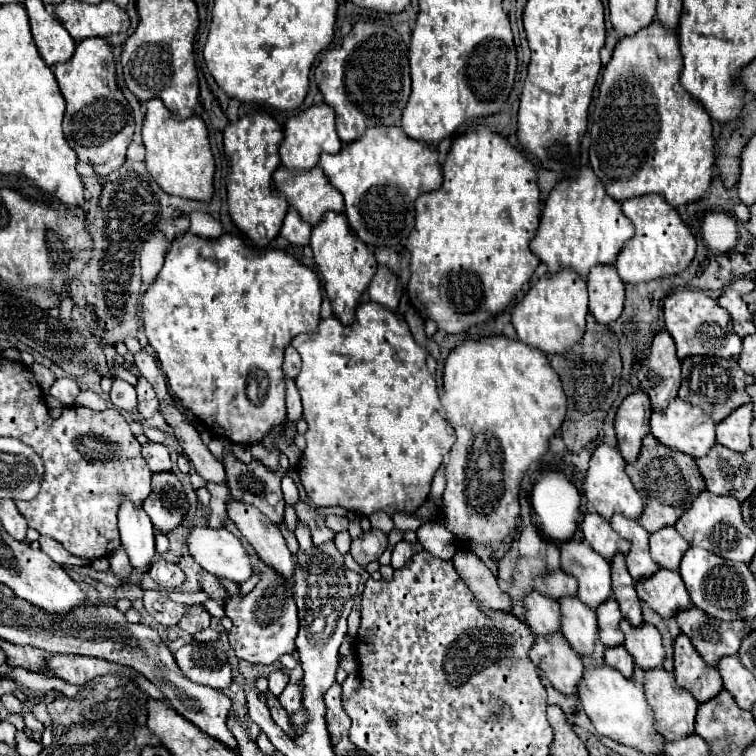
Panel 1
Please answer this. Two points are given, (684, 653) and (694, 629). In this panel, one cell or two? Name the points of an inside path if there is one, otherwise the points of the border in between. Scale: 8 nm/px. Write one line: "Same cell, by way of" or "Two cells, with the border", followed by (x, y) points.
Two cells, with the border (682, 632), (689, 637), (693, 647), (697, 649), (703, 661), (707, 665), (716, 667)

